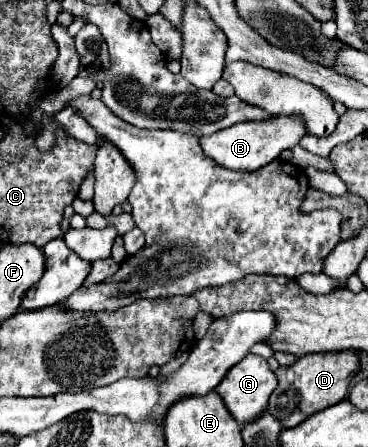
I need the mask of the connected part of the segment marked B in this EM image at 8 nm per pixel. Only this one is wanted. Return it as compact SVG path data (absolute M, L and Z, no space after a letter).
M273 115L271 119L265 121L251 121L251 123L239 123L235 127L227 127L215 135L207 135L199 139L199 143L203 151L221 167L235 171L255 171L277 159L281 151L293 149L305 133L307 127L303 127L303 119L295 119L295 115L285 115L285 117Z

